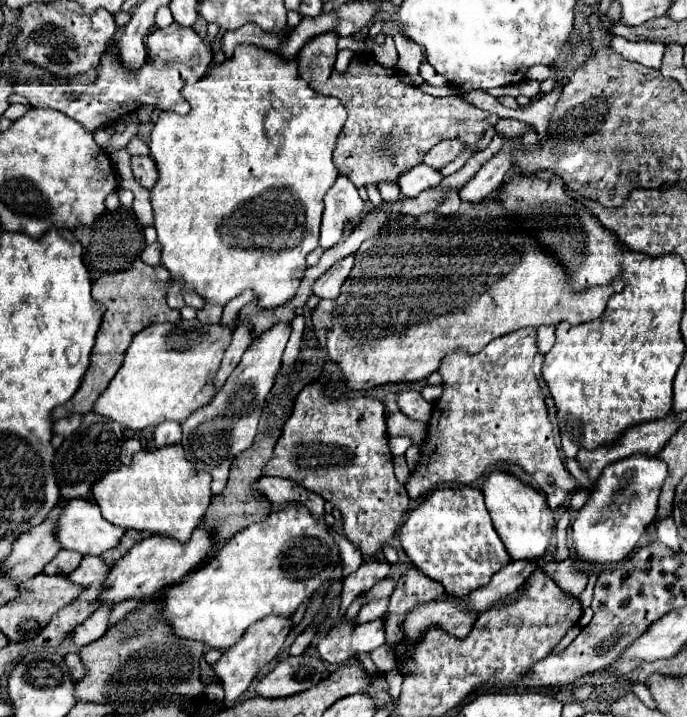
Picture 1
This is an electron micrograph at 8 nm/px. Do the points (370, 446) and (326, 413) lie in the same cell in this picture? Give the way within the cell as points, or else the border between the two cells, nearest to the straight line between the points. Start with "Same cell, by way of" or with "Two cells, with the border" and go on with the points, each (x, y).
Same cell, by way of (354, 426)

